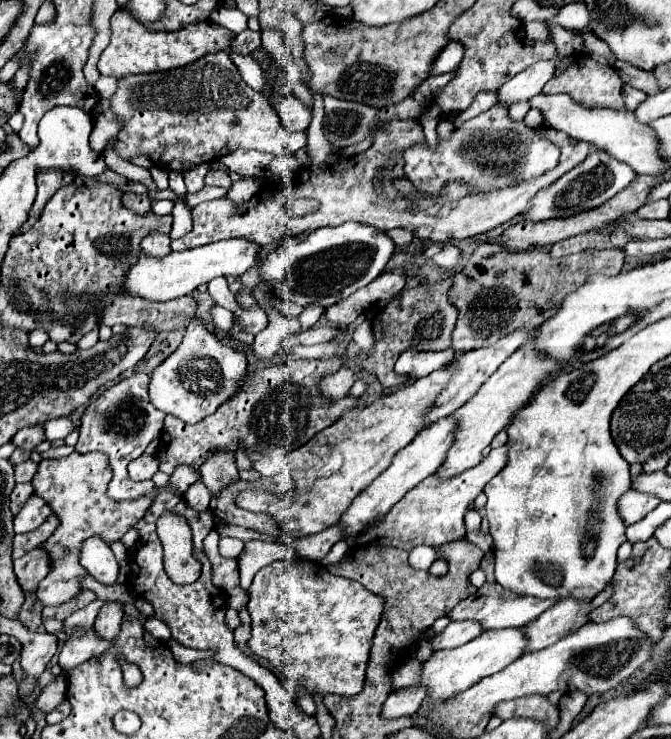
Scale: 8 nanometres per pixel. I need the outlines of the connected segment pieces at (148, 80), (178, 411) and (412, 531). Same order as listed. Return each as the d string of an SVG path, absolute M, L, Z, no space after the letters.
M226 51L210 53L210 55L202 57L200 61L192 63L188 67L182 67L182 69L172 69L166 73L124 77L118 81L118 89L110 97L110 103L112 103L112 111L124 123L124 129L118 133L118 141L114 147L122 159L146 155L156 165L160 163L168 171L172 169L172 171L184 173L198 163L220 159L228 151L257 150L268 155L268 169L260 177L264 177L267 182L270 182L274 174L278 174L284 186L294 185L294 176L301 168L295 154L298 149L306 147L306 133L304 131L290 133L290 131L282 129L280 117L274 111L274 107L258 91L250 89L242 81L242 75L238 73L236 65L232 63L232 59Z
M190 321L178 349L154 369L150 381L150 401L156 409L170 413L184 423L198 423L220 407L220 389L226 401L238 393L238 381L246 375L246 365L248 361L244 353L220 343L210 331L204 329L202 321Z
M508 445L492 449L488 457L466 471L462 471L456 477L440 479L438 475L430 475L422 483L418 483L414 489L410 489L392 509L390 513L372 529L360 535L360 545L392 545L402 547L410 551L416 545L444 545L456 539L462 539L466 535L464 529L464 515L474 503L474 499L482 493L484 485L500 473L500 469L506 467L508 461Z

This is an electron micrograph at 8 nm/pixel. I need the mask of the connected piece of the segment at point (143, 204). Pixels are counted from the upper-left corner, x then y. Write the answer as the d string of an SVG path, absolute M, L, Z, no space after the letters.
M122 189L122 191L124 191L124 195L126 195L126 205L130 205L136 213L138 213L138 211L140 211L140 213L146 213L146 211L150 209L152 201L150 201L146 195L136 195L136 193L128 191L128 189Z

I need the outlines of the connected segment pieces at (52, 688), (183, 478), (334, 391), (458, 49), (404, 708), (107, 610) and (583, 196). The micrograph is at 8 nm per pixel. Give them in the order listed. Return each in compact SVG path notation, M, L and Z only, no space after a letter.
M58 675L50 685L42 690L33 706L45 713L51 712L66 697L66 687L68 687L66 675Z
M180 465L172 475L170 475L170 483L172 483L172 487L174 489L178 489L180 493L184 493L192 483L196 483L200 479L200 475L194 471L194 469L190 469L190 467L186 467L186 465Z
M342 365L342 369L334 375L328 375L322 379L320 383L320 393L326 397L326 399L340 399L340 397L346 397L348 391L352 389L356 381L356 375L354 371L348 367L348 365Z
M450 41L432 61L432 69L430 69L430 77L434 75L442 75L442 73L452 73L458 69L460 61L464 57L464 47L456 41Z
M426 687L398 689L386 699L386 703L382 707L382 715L388 717L388 719L414 715L424 699L426 699Z
M108 603L102 607L100 615L96 617L96 623L94 623L94 633L100 637L100 639L106 639L106 641L112 641L114 637L118 637L120 633L120 625L122 625L122 607L118 603Z
M594 149L580 165L570 169L566 175L562 175L550 187L536 193L534 199L530 201L532 207L520 215L524 217L524 221L546 221L546 219L572 217L586 209L594 209L594 207L600 207L602 203L610 201L616 193L620 193L624 187L628 187L634 179L636 179L636 173L630 169L630 165L616 161L606 151Z

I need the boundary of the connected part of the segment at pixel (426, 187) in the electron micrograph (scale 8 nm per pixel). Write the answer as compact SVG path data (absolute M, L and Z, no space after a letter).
M500 105L480 113L466 121L460 129L454 129L452 137L440 139L436 151L430 151L428 143L414 145L404 151L404 171L412 185L428 195L440 193L446 181L472 183L478 191L500 189L532 177L542 175L558 165L560 151L548 139L538 135L538 129L530 129L524 123L514 123L508 111Z

